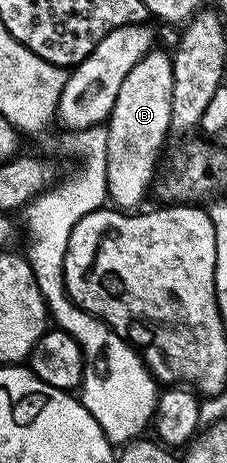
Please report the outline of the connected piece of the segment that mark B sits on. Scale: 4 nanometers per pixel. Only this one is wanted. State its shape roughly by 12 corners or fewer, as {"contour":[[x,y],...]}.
{"contour":[[173,59],[129,71],[105,126],[108,199],[137,210],[171,132]]}

